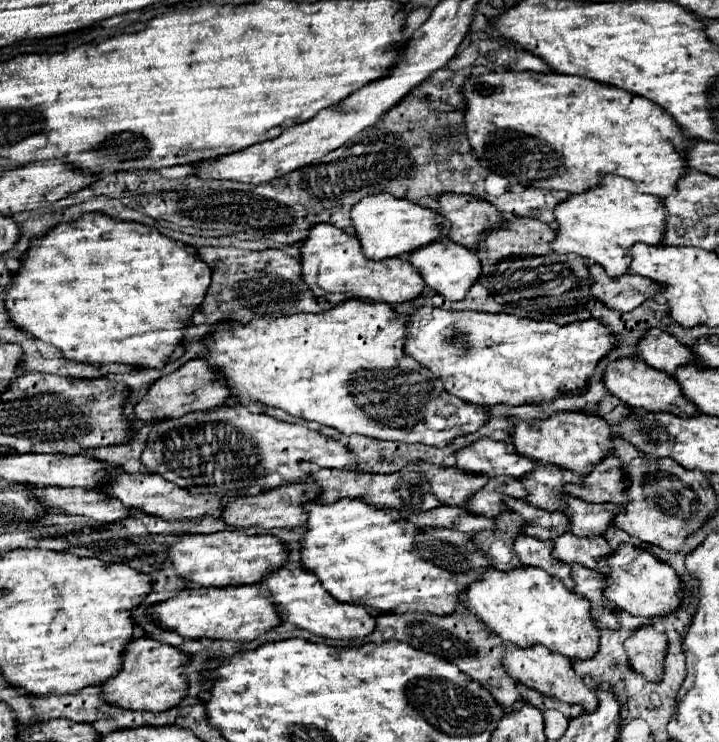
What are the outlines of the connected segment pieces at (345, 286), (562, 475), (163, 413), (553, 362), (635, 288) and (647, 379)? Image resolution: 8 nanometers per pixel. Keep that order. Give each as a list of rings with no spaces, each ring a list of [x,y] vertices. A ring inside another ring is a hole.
[[[315,224],[307,230],[307,238],[301,242],[301,278],[309,284],[315,298],[325,298],[333,294],[333,304],[339,304],[347,298],[375,300],[397,304],[405,300],[413,300],[425,288],[419,272],[409,264],[405,256],[385,258],[385,260],[369,260],[363,256],[359,248],[359,240],[339,230],[331,224]]]
[[[533,462],[533,470],[527,472],[527,476],[519,478],[519,482],[527,490],[527,504],[553,512],[559,510],[559,496],[563,494],[563,484],[581,484],[581,476],[555,464]]]
[[[197,358],[197,360],[189,360],[175,372],[155,380],[149,386],[147,394],[135,404],[135,418],[143,420],[143,422],[155,422],[155,420],[163,420],[163,418],[179,418],[187,412],[221,406],[221,404],[225,404],[227,396],[229,396],[229,390],[225,386],[223,378],[219,374],[211,372],[207,368],[205,360]]]
[[[423,306],[409,314],[405,328],[405,356],[415,358],[421,366],[429,368],[433,376],[443,382],[445,392],[479,406],[519,406],[525,402],[547,402],[563,392],[575,392],[587,384],[597,362],[617,344],[611,332],[593,318],[561,326],[555,322],[519,318],[513,314],[489,314],[475,310],[457,312]]]
[[[623,274],[619,278],[609,278],[607,282],[591,282],[591,294],[611,310],[631,312],[641,302],[649,300],[659,292],[653,280],[637,274]]]
[[[617,358],[609,362],[607,372],[603,374],[603,384],[609,390],[609,394],[617,396],[623,404],[633,408],[645,408],[649,412],[675,412],[679,416],[697,414],[697,408],[683,398],[679,384],[667,372],[649,368],[639,358]]]

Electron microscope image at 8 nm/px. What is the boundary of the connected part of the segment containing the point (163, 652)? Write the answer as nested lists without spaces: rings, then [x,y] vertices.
[[[133,638],[123,652],[123,668],[101,684],[101,698],[105,702],[125,708],[125,710],[151,710],[163,712],[181,702],[187,694],[187,680],[183,678],[181,666],[187,662],[187,654],[179,652],[177,648],[155,642],[151,638]]]

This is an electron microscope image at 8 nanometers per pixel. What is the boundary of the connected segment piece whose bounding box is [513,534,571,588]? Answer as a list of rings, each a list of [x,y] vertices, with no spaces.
[[[519,534],[513,542],[513,550],[523,564],[543,568],[547,574],[557,576],[567,588],[571,588],[571,576],[569,576],[571,566],[561,560],[555,560],[551,556],[551,548],[553,548],[551,540],[539,540],[525,534]]]

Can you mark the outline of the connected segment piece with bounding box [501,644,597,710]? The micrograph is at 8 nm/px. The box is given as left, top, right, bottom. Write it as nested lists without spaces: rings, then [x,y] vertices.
[[[535,644],[535,646],[529,646],[529,648],[507,646],[505,652],[503,652],[501,664],[511,678],[515,678],[515,680],[523,682],[525,686],[541,692],[543,696],[555,696],[555,698],[559,698],[561,702],[567,702],[567,704],[581,704],[585,710],[591,710],[591,708],[597,706],[595,690],[587,688],[581,682],[581,676],[577,676],[575,670],[571,668],[571,660],[567,656],[549,652],[541,644]]]

